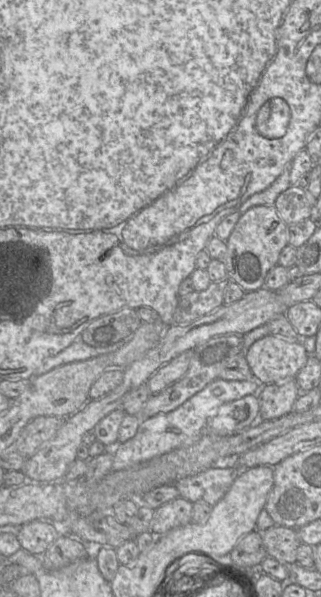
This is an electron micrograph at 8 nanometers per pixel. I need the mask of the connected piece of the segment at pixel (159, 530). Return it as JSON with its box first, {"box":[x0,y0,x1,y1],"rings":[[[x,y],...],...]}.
{"box":[150,497,193,535],"rings":[[[177,497],[154,510],[150,530],[154,535],[164,534],[192,522],[193,503]]]}

